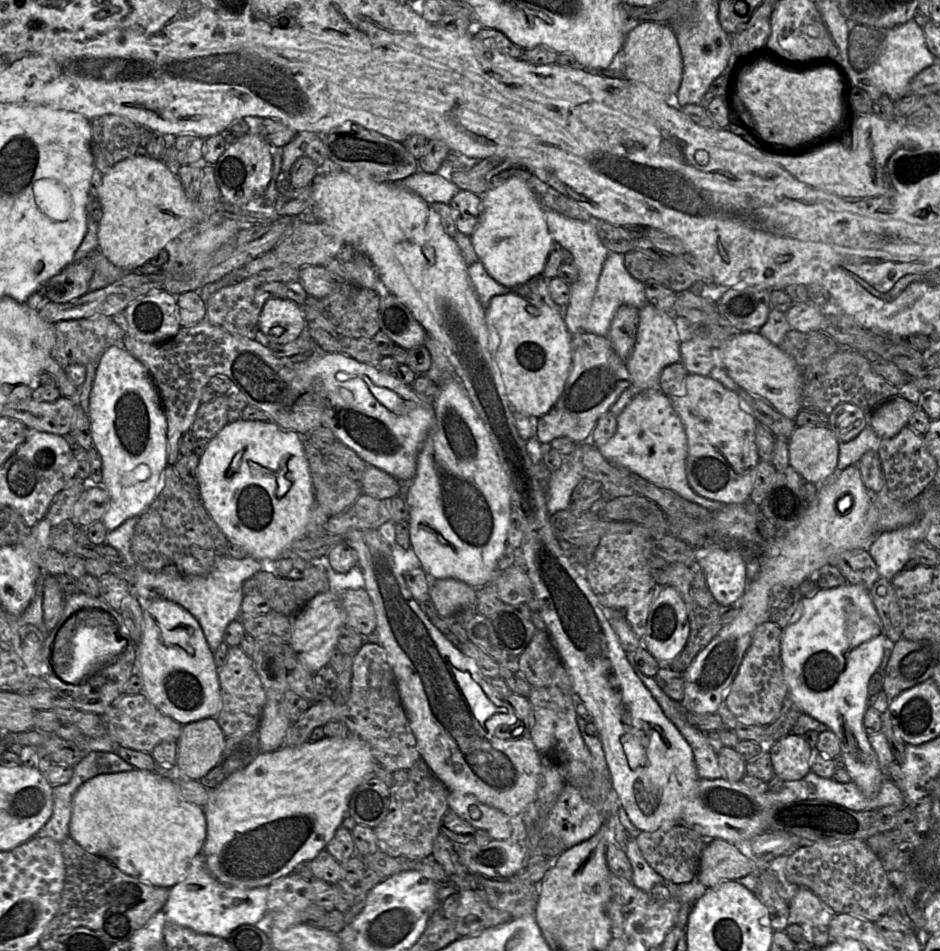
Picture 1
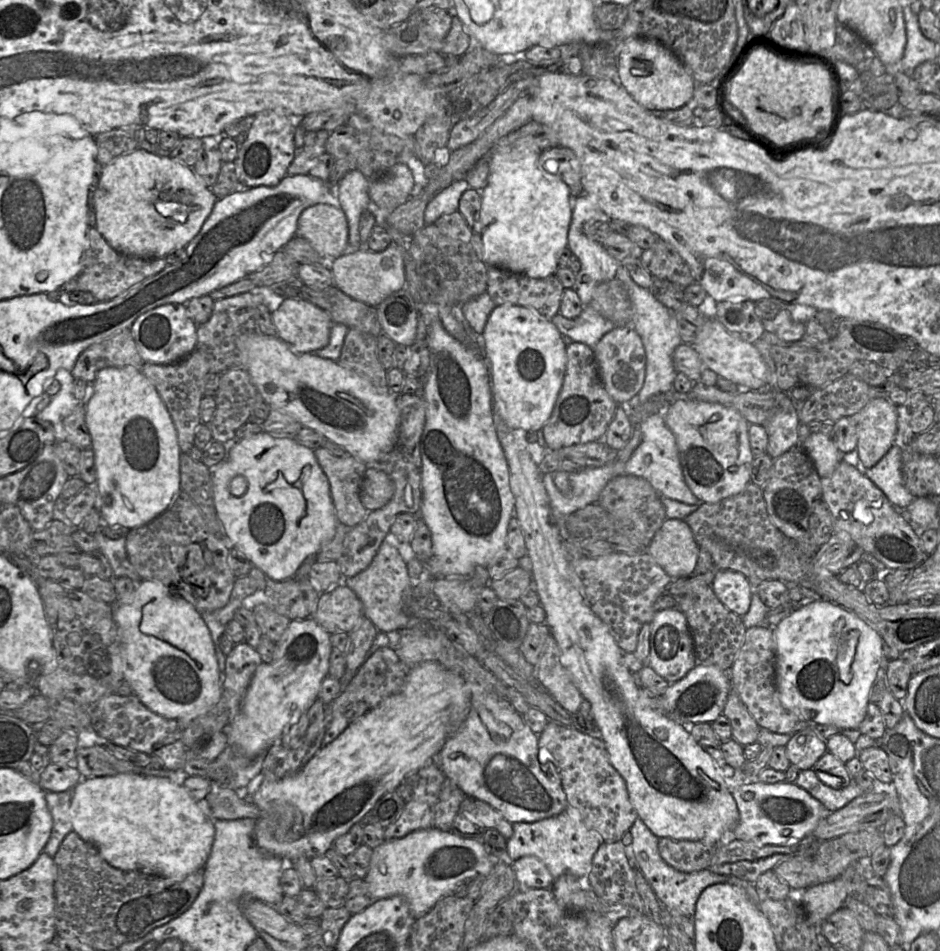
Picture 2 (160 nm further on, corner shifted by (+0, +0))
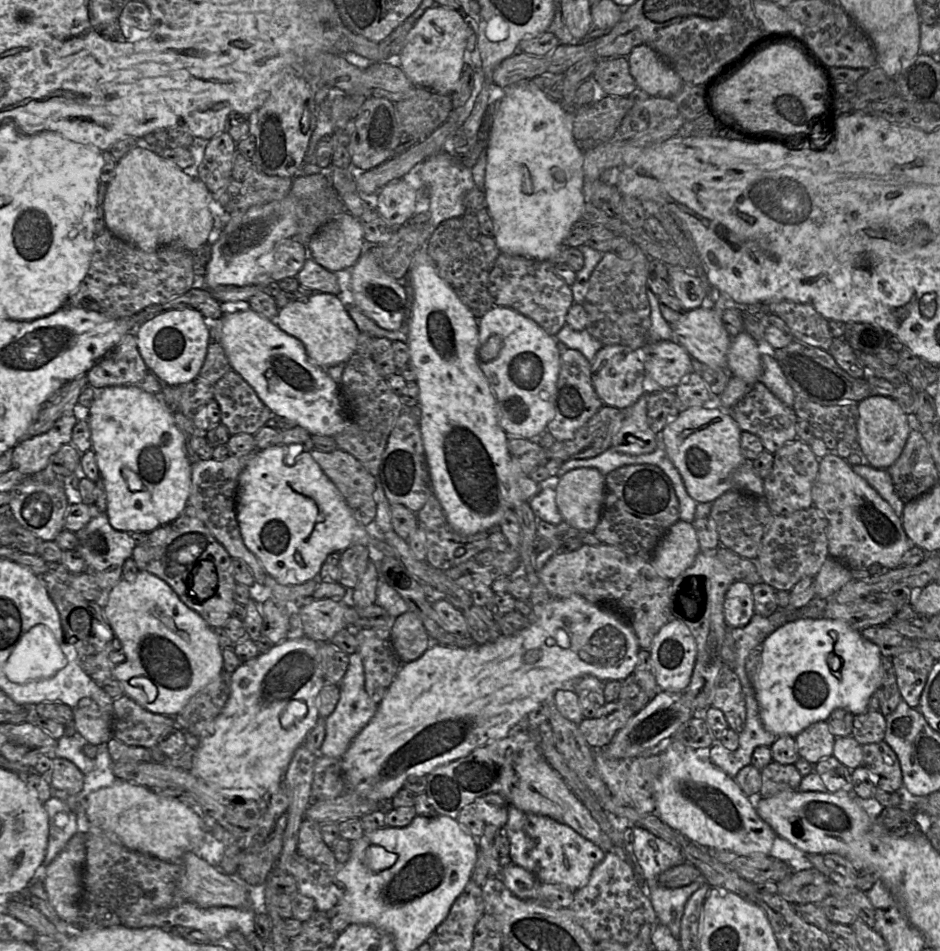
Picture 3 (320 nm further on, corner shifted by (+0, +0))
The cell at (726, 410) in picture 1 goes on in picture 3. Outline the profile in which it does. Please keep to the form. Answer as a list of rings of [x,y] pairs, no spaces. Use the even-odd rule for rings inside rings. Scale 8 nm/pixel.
[[[716,401],[682,410],[662,430],[660,443],[695,501],[713,503],[734,489],[733,473],[745,461],[740,447],[741,432],[737,422]]]

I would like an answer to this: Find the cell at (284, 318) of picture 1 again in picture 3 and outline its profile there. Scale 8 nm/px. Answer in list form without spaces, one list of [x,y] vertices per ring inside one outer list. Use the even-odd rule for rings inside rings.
[[[313,293],[306,299],[292,301],[279,309],[273,322],[287,334],[299,339],[310,359],[323,368],[346,363],[355,352],[361,333],[341,300],[329,293]]]

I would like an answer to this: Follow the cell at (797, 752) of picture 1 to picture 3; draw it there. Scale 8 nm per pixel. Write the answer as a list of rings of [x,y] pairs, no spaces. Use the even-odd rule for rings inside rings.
[[[818,722],[803,730],[794,740],[799,757],[815,766],[820,760],[833,755],[836,737],[829,731],[827,722]]]

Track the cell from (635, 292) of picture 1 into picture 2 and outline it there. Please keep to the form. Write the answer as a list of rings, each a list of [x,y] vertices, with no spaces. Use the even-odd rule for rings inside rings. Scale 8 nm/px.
[[[590,305],[583,306],[580,315],[574,319],[567,319],[558,313],[551,321],[562,336],[571,338],[572,343],[582,343],[593,350],[606,333],[616,328]]]

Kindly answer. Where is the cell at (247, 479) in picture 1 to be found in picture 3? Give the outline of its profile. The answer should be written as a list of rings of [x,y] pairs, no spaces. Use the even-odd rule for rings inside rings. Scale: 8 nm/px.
[[[274,445],[256,450],[239,477],[236,514],[245,546],[259,559],[267,574],[281,584],[302,584],[319,575],[331,553],[345,551],[355,544],[369,548],[369,557],[377,565],[384,556],[400,558],[394,547],[375,538],[354,516],[344,496],[327,477],[310,452],[301,452],[290,458],[288,446]]]

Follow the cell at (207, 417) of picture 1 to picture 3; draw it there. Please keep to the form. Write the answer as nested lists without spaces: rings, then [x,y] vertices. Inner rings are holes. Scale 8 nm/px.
[[[233,369],[215,384],[214,400],[220,407],[220,423],[227,427],[231,435],[254,435],[272,419],[272,411]]]

